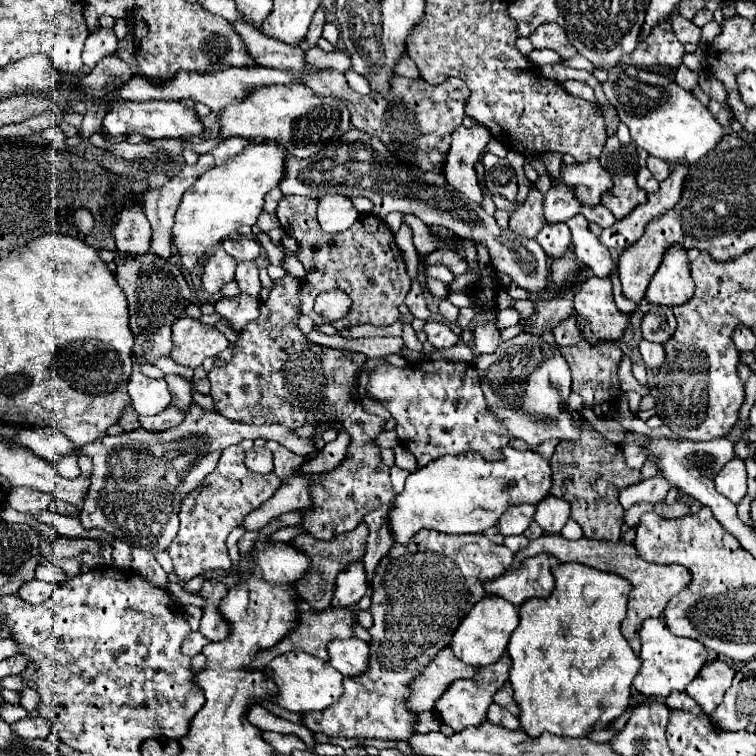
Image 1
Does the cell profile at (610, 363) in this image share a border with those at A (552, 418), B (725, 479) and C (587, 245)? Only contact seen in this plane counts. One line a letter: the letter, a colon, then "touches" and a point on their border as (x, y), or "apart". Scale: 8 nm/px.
A: touches (568, 367)
B: apart
C: apart

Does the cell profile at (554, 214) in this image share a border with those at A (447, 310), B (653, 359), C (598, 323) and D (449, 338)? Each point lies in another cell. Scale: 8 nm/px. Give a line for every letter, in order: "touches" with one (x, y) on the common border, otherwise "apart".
A: apart
B: apart
C: apart
D: apart

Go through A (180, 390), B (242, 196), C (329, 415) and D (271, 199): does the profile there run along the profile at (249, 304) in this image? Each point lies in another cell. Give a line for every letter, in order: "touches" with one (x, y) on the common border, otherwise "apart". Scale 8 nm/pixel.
A: apart
B: apart
C: touches (253, 319)
D: apart

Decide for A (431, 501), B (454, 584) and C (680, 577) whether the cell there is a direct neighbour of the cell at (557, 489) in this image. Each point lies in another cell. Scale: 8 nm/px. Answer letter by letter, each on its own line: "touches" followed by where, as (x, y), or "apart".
A: touches (551, 475)
B: apart
C: touches (601, 538)

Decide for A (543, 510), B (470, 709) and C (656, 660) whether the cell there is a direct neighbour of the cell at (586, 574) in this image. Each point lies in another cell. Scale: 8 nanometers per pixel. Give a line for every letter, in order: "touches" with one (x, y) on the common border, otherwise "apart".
A: apart
B: touches (510, 666)
C: touches (637, 671)

